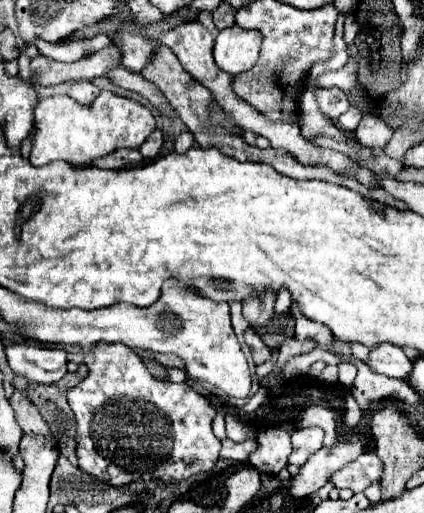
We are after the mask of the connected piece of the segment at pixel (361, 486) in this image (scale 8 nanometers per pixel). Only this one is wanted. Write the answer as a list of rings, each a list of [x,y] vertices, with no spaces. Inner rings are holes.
[[[363,452],[359,460],[351,460],[339,472],[331,472],[329,482],[335,488],[351,488],[353,492],[363,492],[369,484],[379,482],[383,476],[383,462],[375,452]]]

